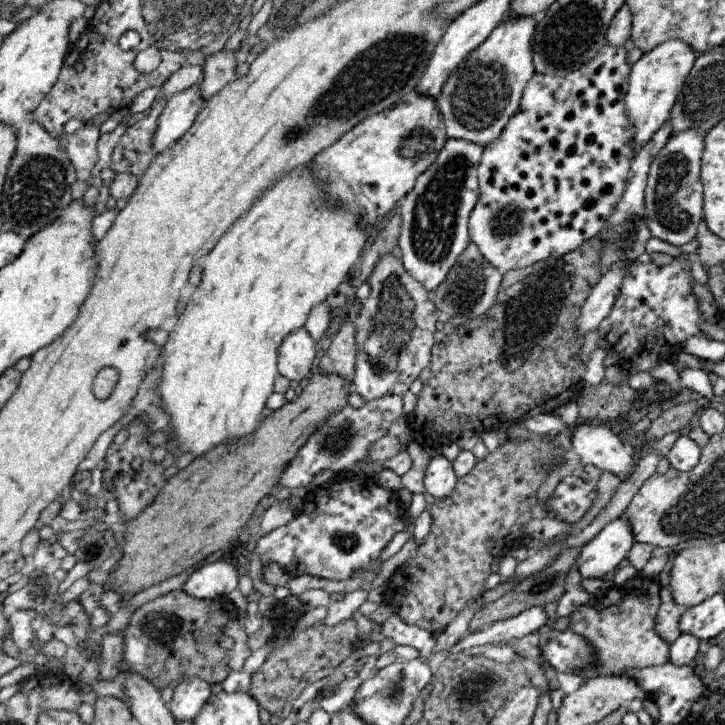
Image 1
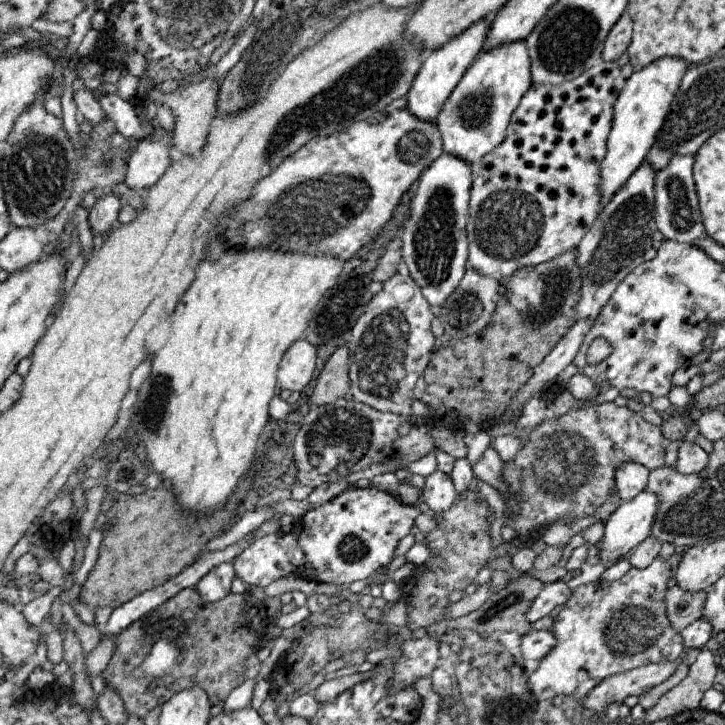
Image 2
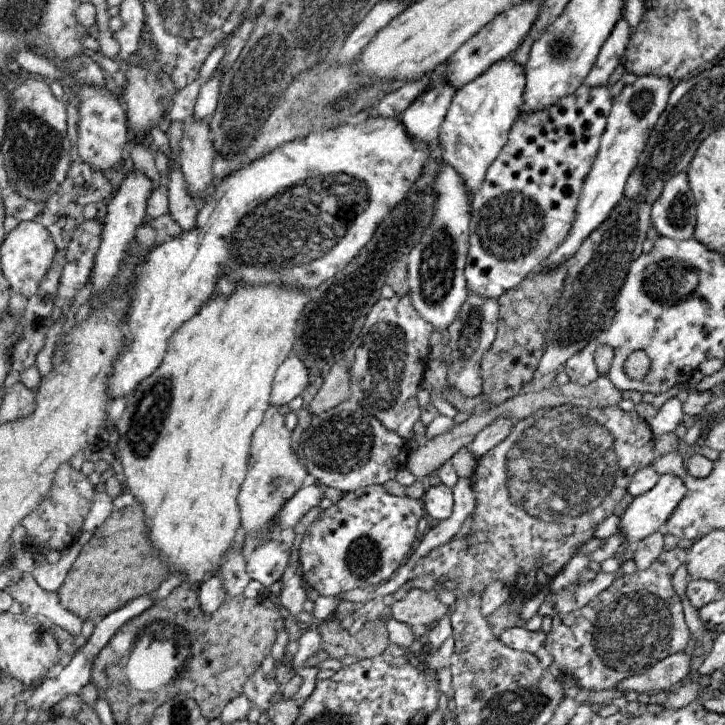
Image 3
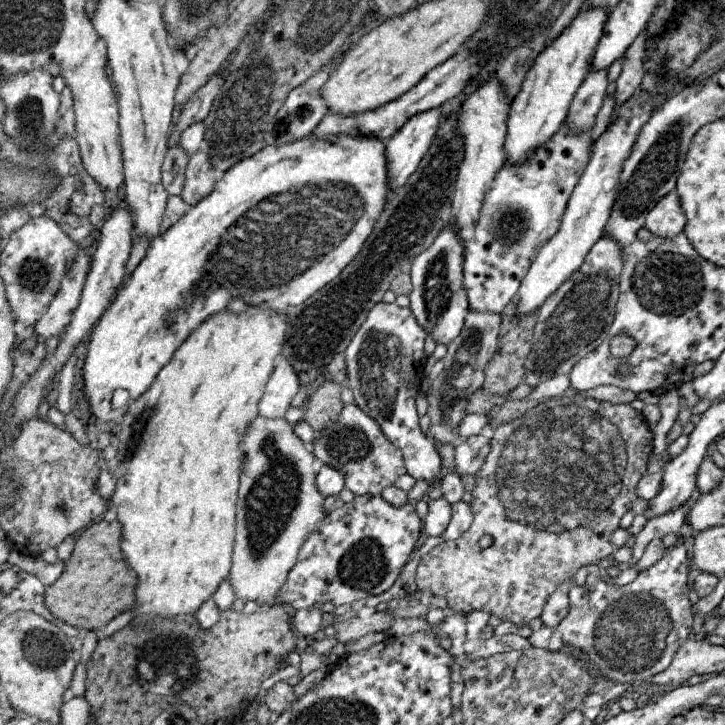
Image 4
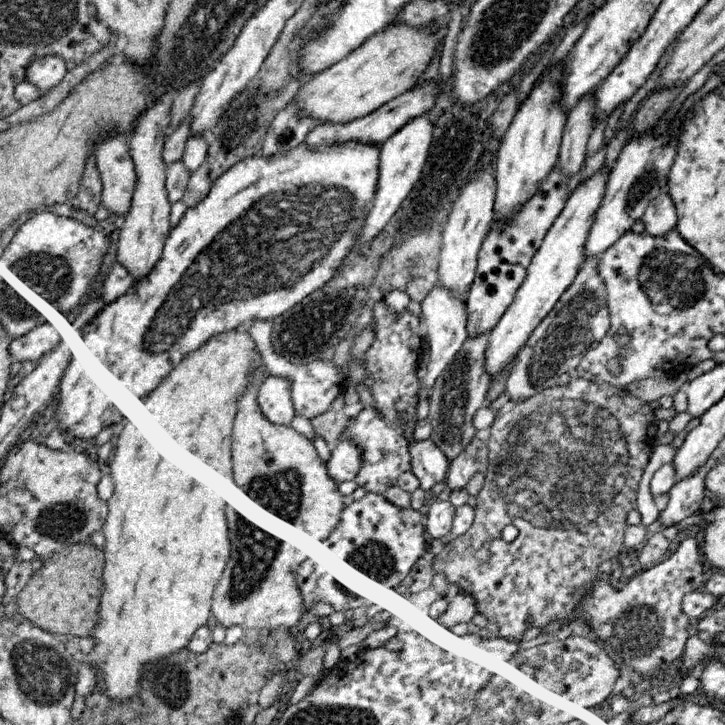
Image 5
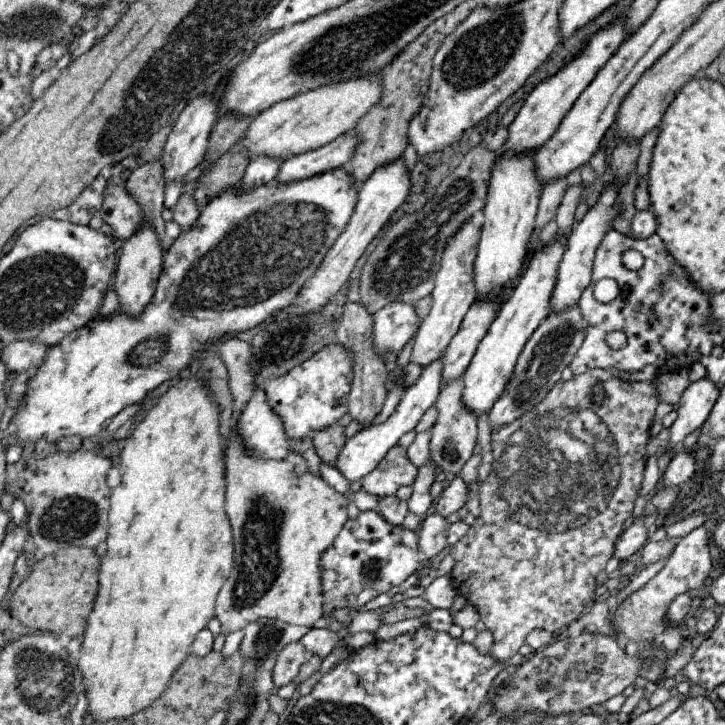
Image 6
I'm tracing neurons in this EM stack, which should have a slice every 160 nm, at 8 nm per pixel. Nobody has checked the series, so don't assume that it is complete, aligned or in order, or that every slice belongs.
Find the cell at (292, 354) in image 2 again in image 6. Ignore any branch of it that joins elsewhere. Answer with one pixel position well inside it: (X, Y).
(263, 430)

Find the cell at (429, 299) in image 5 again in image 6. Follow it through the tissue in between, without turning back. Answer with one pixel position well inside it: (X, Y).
(359, 457)

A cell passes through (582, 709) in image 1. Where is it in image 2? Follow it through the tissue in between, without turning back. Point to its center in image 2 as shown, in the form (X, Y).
(632, 683)

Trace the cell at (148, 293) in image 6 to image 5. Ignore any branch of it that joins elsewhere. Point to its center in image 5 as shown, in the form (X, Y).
(141, 244)

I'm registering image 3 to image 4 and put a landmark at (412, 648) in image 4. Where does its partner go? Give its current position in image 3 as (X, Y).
(412, 648)

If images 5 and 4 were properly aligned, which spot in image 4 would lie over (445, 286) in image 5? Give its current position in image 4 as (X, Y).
(440, 293)

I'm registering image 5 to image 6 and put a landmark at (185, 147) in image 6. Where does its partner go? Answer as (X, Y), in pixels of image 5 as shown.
(190, 141)

